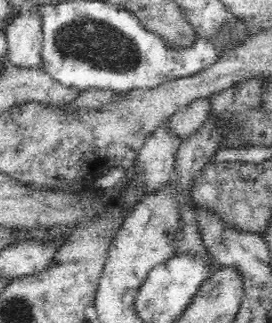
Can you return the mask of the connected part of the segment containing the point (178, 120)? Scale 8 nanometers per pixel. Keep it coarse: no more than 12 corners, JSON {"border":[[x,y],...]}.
{"border":[[211,97],[192,101],[172,115],[169,132],[180,140],[210,119]]}

